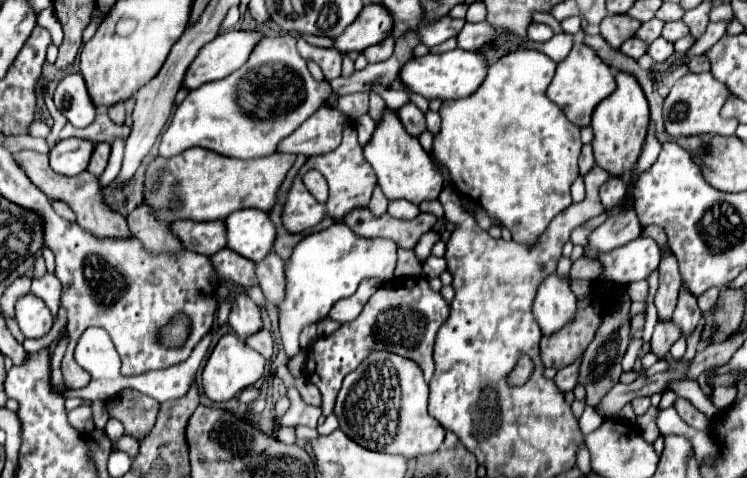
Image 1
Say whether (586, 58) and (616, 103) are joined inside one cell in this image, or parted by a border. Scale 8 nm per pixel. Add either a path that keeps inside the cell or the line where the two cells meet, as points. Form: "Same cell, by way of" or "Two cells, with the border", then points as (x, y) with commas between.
Two cells, with the border (589, 126), (596, 107), (616, 90), (614, 73)

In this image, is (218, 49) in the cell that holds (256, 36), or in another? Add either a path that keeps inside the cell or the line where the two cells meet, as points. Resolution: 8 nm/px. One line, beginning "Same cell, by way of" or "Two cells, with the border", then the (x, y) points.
Same cell, by way of (237, 41)

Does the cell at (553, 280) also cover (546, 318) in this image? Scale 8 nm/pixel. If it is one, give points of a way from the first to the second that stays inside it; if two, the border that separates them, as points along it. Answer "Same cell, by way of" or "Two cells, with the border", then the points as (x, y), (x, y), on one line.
Same cell, by way of (549, 299)

